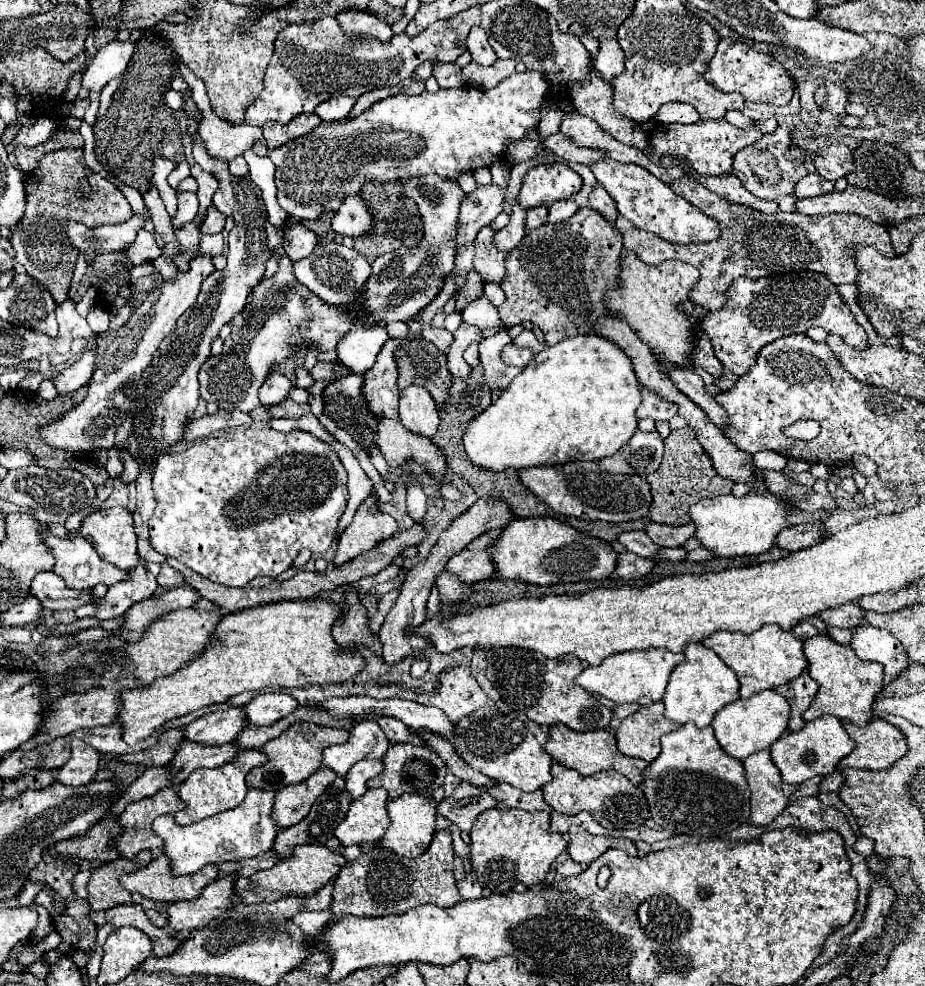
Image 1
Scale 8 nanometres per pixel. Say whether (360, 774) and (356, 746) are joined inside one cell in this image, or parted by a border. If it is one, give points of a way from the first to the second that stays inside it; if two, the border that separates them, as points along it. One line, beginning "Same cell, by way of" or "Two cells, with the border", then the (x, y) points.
Two cells, with the border (345, 778), (345, 775), (347, 775), (349, 769), (352, 769), (356, 764), (358, 764), (359, 761), (382, 760)

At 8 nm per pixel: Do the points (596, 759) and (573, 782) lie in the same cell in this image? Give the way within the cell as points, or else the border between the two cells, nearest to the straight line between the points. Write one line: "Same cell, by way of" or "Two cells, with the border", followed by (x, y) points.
Two cells, with the border (554, 762), (561, 763), (561, 765), (574, 769), (581, 773), (581, 775), (586, 776), (615, 770), (625, 775), (633, 785), (642, 787)

